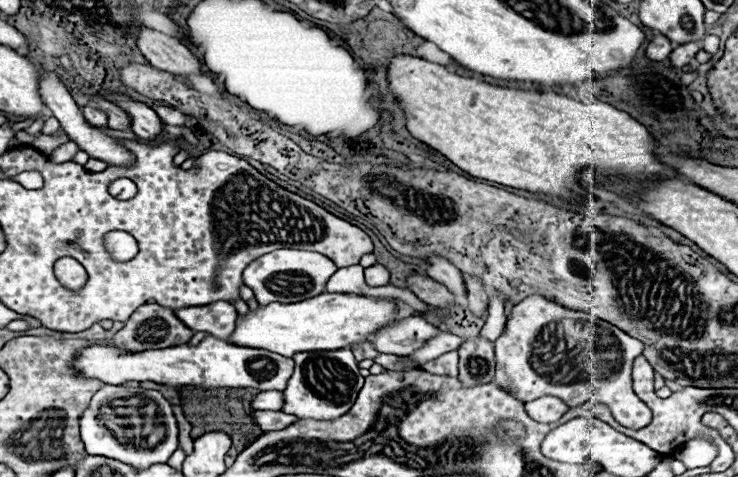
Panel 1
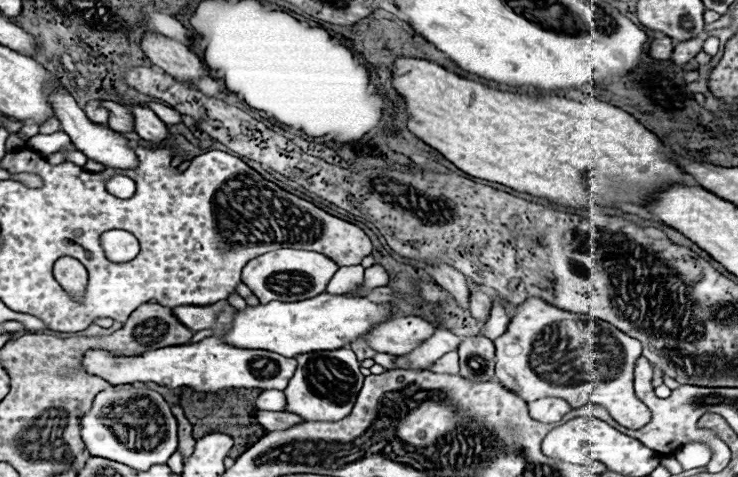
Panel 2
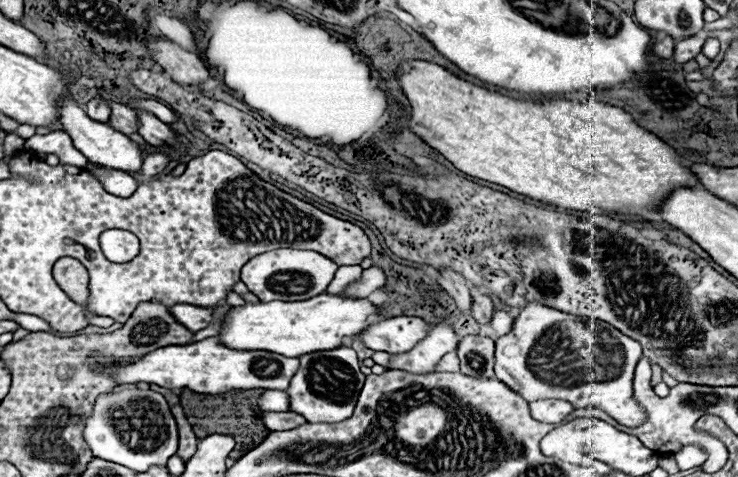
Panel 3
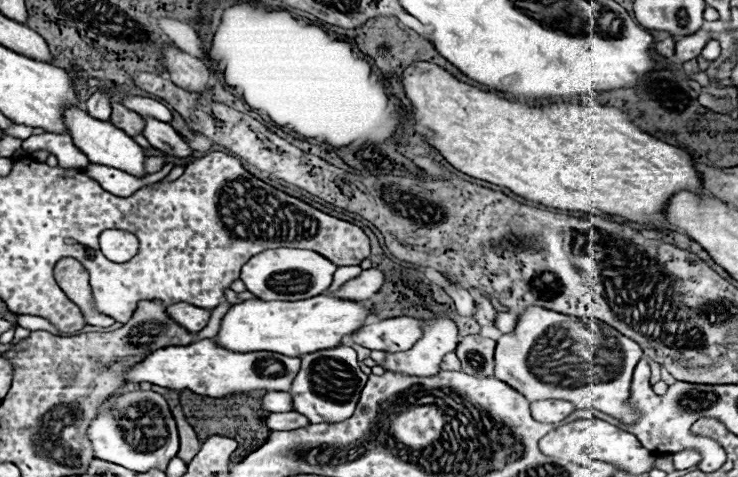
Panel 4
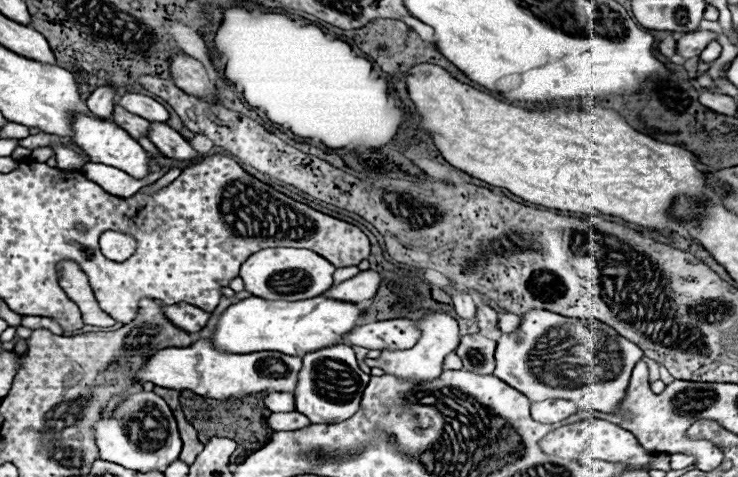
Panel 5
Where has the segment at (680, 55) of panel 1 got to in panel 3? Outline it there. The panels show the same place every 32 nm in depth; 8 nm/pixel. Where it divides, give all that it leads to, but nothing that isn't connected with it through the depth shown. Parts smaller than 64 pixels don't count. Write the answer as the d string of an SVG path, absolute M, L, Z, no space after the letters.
M698 32L696 36L678 40L676 48L674 48L674 60L680 62L680 64L684 64L688 60L694 60L702 52L702 46L704 46L706 38L708 38L706 32Z

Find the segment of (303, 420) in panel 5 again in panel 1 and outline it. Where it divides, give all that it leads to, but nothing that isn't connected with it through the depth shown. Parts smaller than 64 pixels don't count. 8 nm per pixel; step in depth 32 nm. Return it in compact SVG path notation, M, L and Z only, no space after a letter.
M254 412L254 420L256 424L264 430L264 432L270 432L270 430L284 430L288 428L290 424L298 422L296 416L290 416L290 414L284 414L284 412Z

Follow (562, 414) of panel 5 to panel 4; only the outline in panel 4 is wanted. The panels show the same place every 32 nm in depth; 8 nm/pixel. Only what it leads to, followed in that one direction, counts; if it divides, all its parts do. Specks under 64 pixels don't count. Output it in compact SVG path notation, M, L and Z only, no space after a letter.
M540 400L532 402L530 408L532 418L538 422L560 422L576 410L576 406L568 400Z

